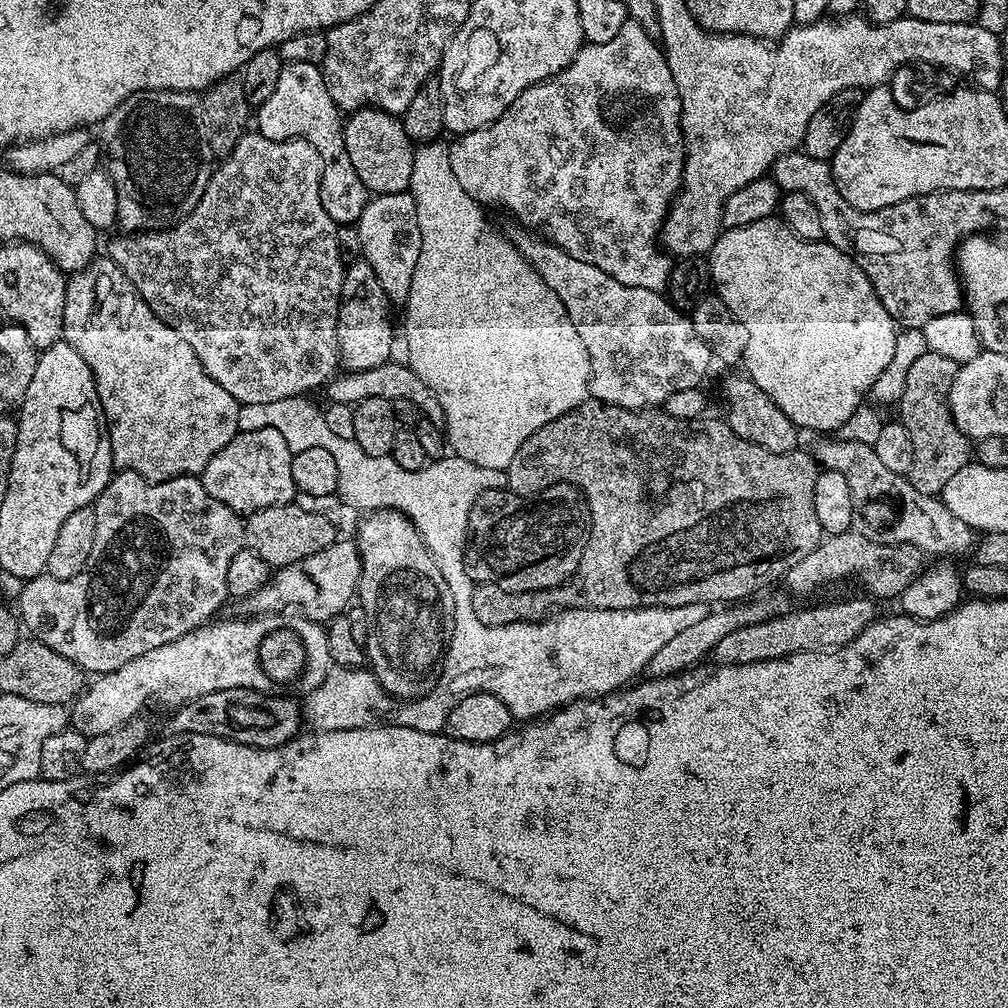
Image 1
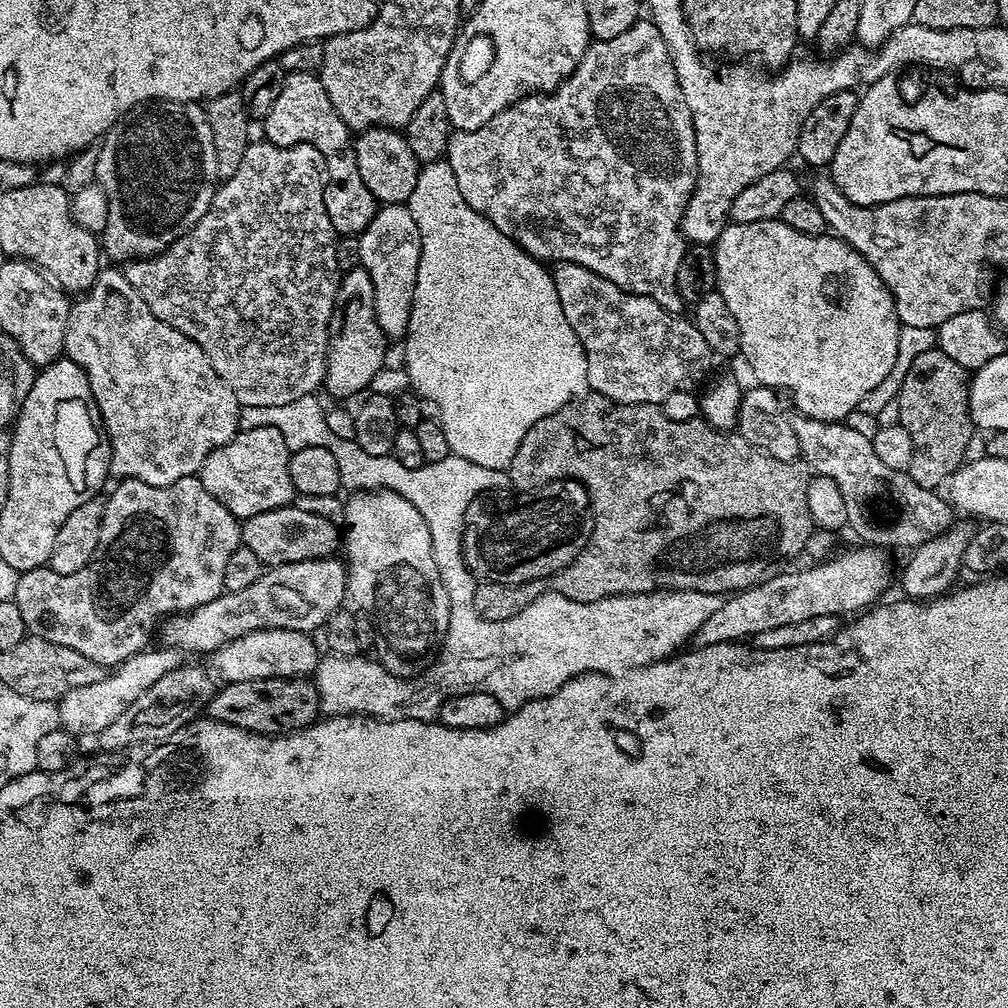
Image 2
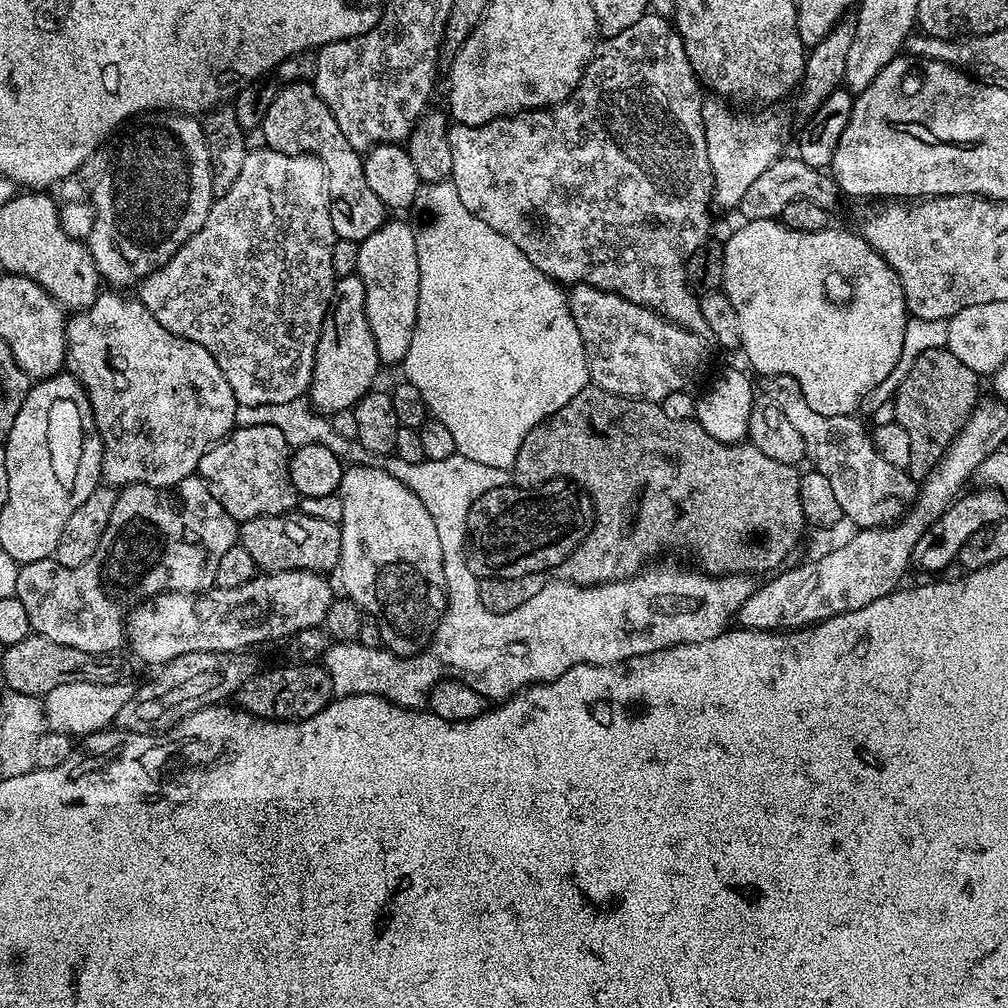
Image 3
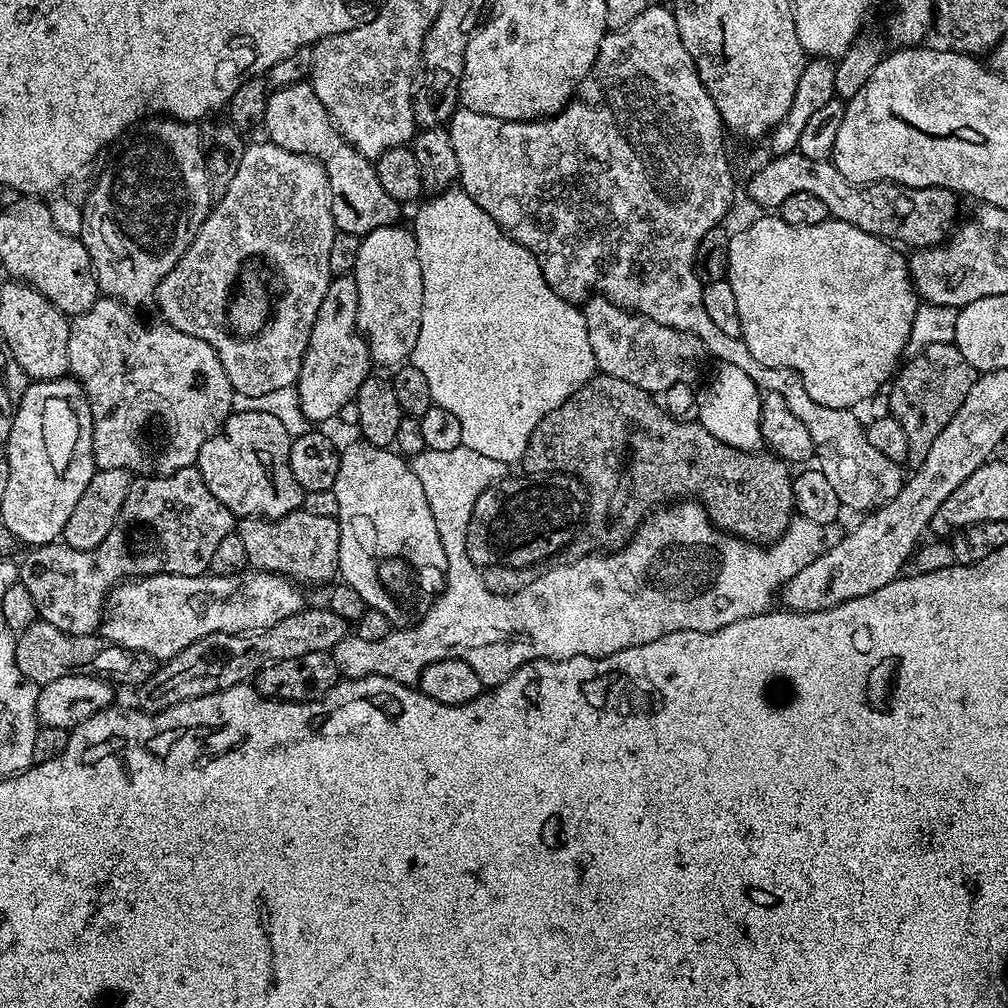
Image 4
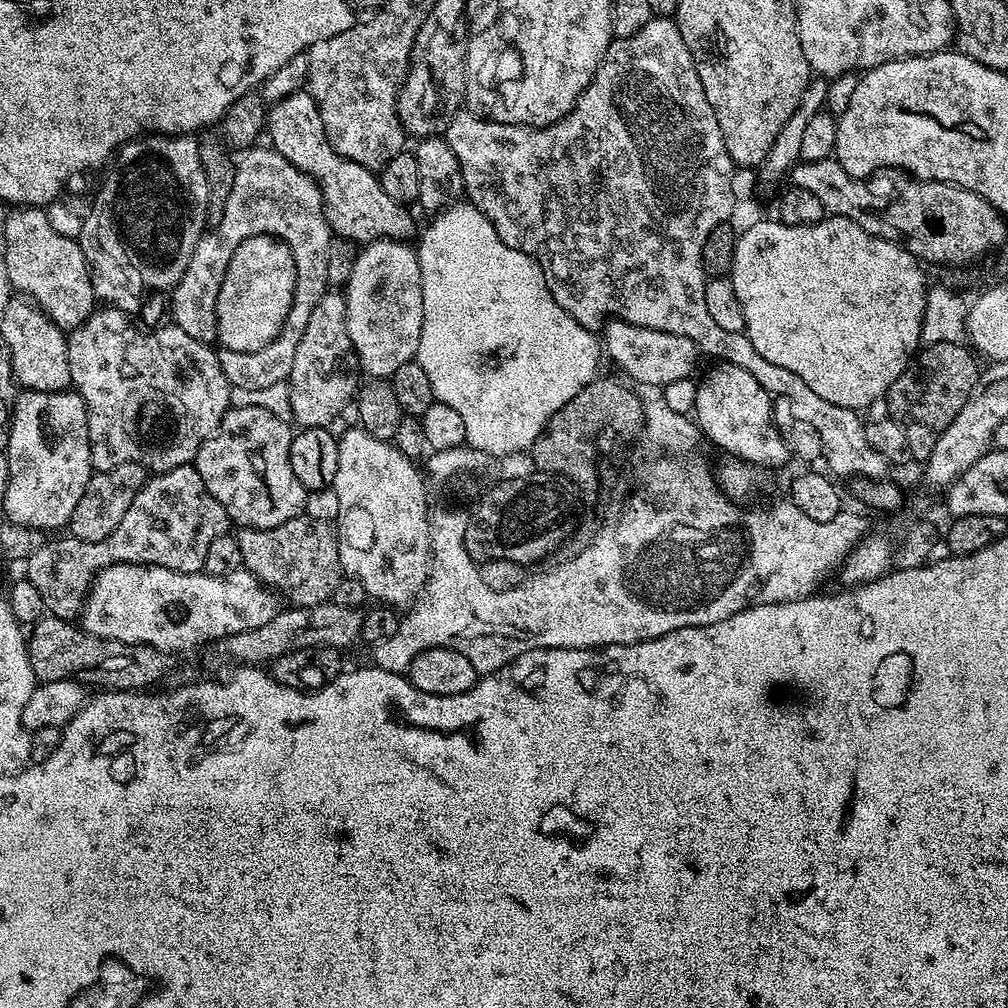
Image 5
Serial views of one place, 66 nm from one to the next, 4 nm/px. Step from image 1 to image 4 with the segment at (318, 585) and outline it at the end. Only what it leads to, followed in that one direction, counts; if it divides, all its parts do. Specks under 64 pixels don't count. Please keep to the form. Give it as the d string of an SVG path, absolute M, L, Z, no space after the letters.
M245 570L239 576L178 576L158 574L128 578L108 594L102 613L105 640L145 652L157 662L177 656L186 646L210 634L265 632L286 618L303 612L304 596L293 581L272 572Z

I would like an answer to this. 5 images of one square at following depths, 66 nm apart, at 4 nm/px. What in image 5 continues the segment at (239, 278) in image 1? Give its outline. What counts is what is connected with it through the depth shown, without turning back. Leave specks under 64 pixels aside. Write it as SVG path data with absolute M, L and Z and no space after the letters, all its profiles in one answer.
M256 146L251 149L247 153L248 156L243 161L242 159L239 161L238 167L236 169L236 177L234 178L234 190L230 190L230 198L226 198L226 206L224 207L224 213L222 214L222 222L217 226L215 230L209 231L207 234L201 235L201 238L198 243L196 243L196 249L194 250L194 254L190 258L190 262L186 266L186 274L182 274L182 278L178 283L176 283L176 287L172 289L170 293L170 316L173 316L175 327L181 328L182 330L186 330L186 334L190 334L190 338L194 338L195 340L201 340L202 343L211 345L213 341L216 340L216 303L218 302L218 294L220 293L220 287L222 286L222 278L226 274L226 266L230 262L230 258L232 257L232 252L236 247L242 243L244 240L255 240L257 238L262 238L266 234L270 234L272 232L280 232L280 220L276 220L276 212L272 212L272 216L268 216L268 212L252 212L252 208L236 208L236 203L238 203L238 198L240 200L246 200L246 198L254 198L254 194L266 194L266 196L278 196L278 200L272 200L272 204L284 204L284 200L290 200L294 206L294 214L298 216L300 214L300 226L302 226L302 232L304 230L308 230L308 234L312 236L312 250L316 252L314 254L314 260L302 260L300 265L297 268L297 280L296 280L296 293L293 296L292 309L290 310L288 317L286 318L286 326L282 326L282 330L278 334L278 338L274 338L274 342L270 342L264 347L262 350L254 350L253 352L235 352L234 350L230 350L229 348L220 348L218 355L220 357L220 365L222 366L222 370L226 374L226 378L228 379L229 385L231 387L242 387L244 391L254 391L254 390L266 390L268 386L274 386L275 384L285 383L288 379L288 375L290 374L290 370L294 366L294 354L298 350L298 342L302 338L302 333L306 331L306 321L310 318L310 310L314 310L314 306L318 302L318 298L324 295L326 289L329 287L328 279L326 278L326 250L330 246L330 242L334 239L334 233L332 231L332 227L328 224L328 219L326 218L326 214L324 213L324 195L320 193L320 185L316 183L315 180L312 179L311 176L305 174L305 172L299 172L292 165L290 161L286 158L282 158L276 152L276 149L271 146L265 146L265 148L260 148L261 146Z

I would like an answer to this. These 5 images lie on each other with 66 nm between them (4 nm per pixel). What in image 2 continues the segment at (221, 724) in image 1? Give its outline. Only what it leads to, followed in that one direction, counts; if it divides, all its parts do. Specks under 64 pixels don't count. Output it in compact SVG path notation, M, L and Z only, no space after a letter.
M275 676L265 680L225 683L212 693L206 711L209 720L226 722L263 736L283 736L285 732L299 732L316 723L321 715L320 691L311 679L303 676Z

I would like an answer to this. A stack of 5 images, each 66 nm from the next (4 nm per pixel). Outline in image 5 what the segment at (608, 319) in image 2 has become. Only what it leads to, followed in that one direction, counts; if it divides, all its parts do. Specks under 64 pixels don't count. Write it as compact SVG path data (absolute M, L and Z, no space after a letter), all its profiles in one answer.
M609 319L602 328L602 348L608 356L629 376L629 381L637 380L637 385L658 386L664 388L679 379L693 375L696 359L702 353L690 338L682 338L678 334L666 334L662 330L650 330L642 326L634 326L625 320Z

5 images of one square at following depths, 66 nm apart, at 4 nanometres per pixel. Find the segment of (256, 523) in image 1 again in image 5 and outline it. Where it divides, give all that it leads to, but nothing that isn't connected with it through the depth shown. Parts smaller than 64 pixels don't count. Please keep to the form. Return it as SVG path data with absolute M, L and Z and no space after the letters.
M301 514L290 518L290 522L282 522L282 526L240 528L235 538L242 550L243 567L283 597L289 605L313 608L315 604L331 601L342 579L340 542L332 524L318 522Z

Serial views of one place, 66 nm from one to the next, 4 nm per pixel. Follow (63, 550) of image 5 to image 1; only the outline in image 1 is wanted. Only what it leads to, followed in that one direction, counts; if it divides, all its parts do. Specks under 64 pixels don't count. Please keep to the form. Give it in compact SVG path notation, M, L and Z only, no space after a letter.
M117 471L112 481L100 491L94 501L96 510L96 525L94 526L94 550L90 550L88 565L74 578L54 578L50 575L35 576L33 580L23 581L18 593L20 608L18 615L23 627L28 628L35 639L40 640L50 650L62 654L62 658L70 658L78 667L83 668L88 674L103 674L118 670L118 666L126 666L126 662L134 662L134 658L142 658L146 650L154 650L158 646L166 646L166 642L174 642L196 628L202 628L217 615L216 611L230 600L226 586L226 574L234 554L245 547L244 520L241 513L230 510L230 506L222 506L218 498L210 498L206 494L203 479L196 476L175 476L172 480L147 480L136 472Z

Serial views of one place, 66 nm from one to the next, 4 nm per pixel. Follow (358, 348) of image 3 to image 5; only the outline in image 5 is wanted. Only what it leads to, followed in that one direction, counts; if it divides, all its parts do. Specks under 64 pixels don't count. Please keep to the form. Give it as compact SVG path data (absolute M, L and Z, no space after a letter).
M340 290L325 291L318 298L314 310L310 310L306 331L298 342L294 366L286 383L292 407L291 419L300 423L298 425L301 429L328 428L331 420L347 404L349 407L362 384L360 363L350 342L350 330L346 326L345 297L345 293Z

